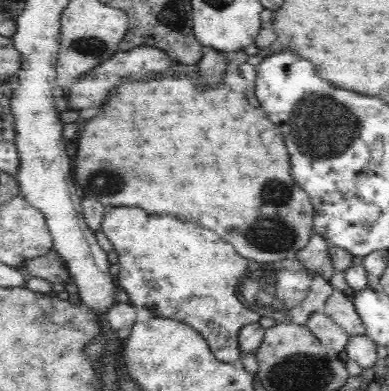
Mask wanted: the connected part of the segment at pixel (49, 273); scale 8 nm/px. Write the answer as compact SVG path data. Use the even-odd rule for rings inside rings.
M54 249L43 257L29 259L22 264L21 270L27 278L43 278L51 284L72 282L72 274L69 272L68 266Z

